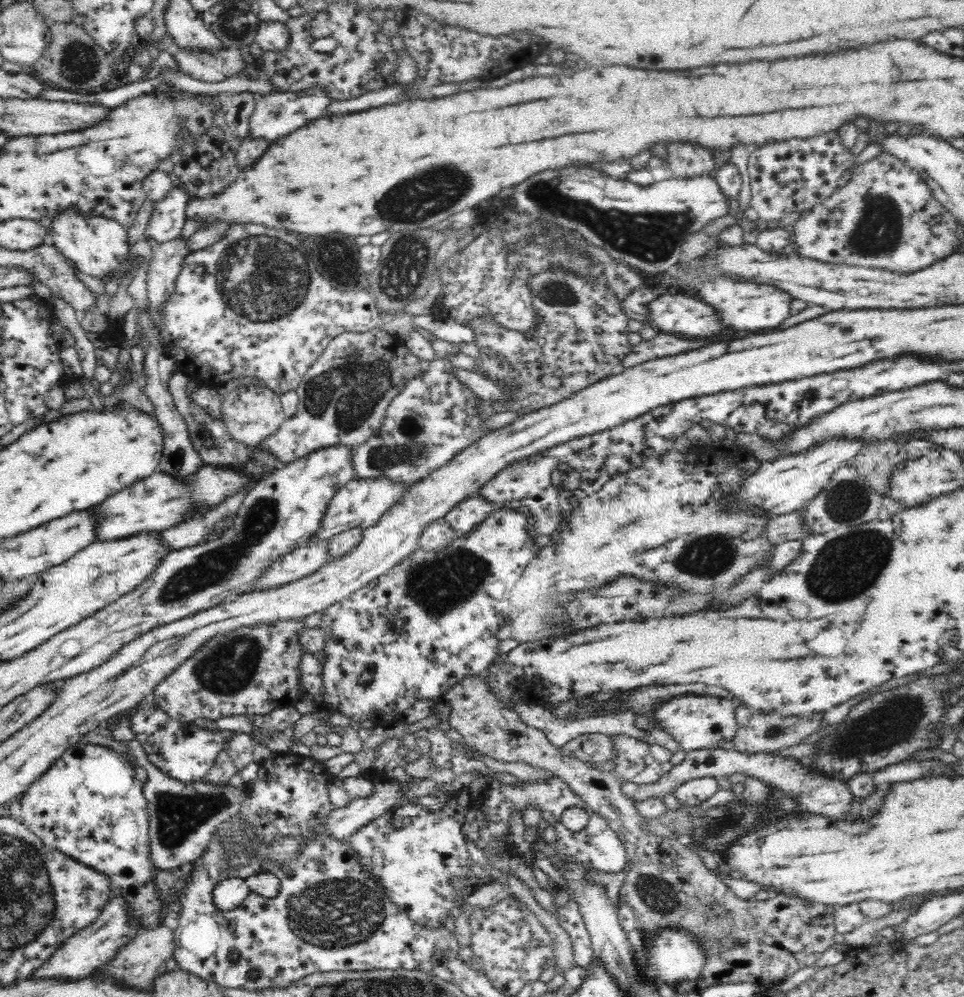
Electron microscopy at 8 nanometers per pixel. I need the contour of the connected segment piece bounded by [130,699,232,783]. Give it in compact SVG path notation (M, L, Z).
M151 699L143 700L131 716L130 729L136 735L135 747L142 748L148 760L168 777L188 783L206 778L220 750L226 749L226 742L232 731L221 730L212 725L200 728L194 722L183 723L168 716Z

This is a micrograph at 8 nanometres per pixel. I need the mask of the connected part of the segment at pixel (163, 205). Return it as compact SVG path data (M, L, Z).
M173 185L170 192L154 204L142 239L154 238L156 242L166 242L178 237L187 220L185 208L190 199L185 188Z

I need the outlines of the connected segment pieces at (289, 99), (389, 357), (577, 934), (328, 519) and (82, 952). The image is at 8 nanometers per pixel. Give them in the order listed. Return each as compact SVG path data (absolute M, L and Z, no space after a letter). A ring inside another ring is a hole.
M312 86L308 90L296 92L274 90L272 93L257 99L254 112L250 116L249 136L270 142L278 140L278 138L282 138L282 136L306 126L308 122L322 117L331 102L331 96L328 96L325 93L325 89L319 88L319 86Z
M366 332L366 334L340 334L332 340L324 353L310 366L296 390L299 406L296 414L284 419L280 428L260 444L249 446L250 450L261 448L275 456L281 464L294 462L316 450L330 446L359 446L364 444L380 428L384 415L392 400L402 392L410 378L424 370L425 363L414 357L406 348L403 339L397 337L397 352L392 354L386 346L392 344L388 332Z
M575 900L569 901L569 913L558 917L558 924L568 932L572 939L573 952L577 966L587 968L595 959L591 946L591 938L585 922L575 915Z
M390 478L358 479L348 482L341 486L331 498L328 508L324 512L324 518L322 518L322 526L312 536L311 541L325 542L331 536L352 530L352 528L367 529L374 526L384 513L402 500L404 492L408 489L404 483L398 483Z
M113 896L102 909L102 914L90 926L78 930L51 958L38 966L30 977L36 979L64 978L76 980L87 977L112 960L125 945L140 932L138 925L130 923L130 909L124 897Z

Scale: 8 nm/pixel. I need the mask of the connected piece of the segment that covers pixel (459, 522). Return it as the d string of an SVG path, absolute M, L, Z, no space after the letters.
M476 494L459 502L443 518L460 536L465 536L484 522L494 510L496 510L494 504L482 495Z

